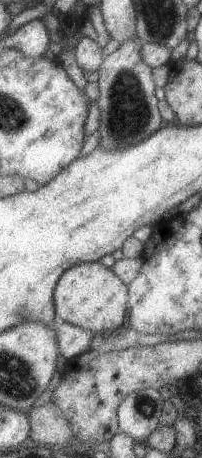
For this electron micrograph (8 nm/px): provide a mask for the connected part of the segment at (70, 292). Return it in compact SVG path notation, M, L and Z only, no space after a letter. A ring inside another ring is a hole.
M99 261L81 263L67 269L56 283L53 294L58 321L91 330L95 334L117 331L127 317L128 285L115 275L112 268Z

